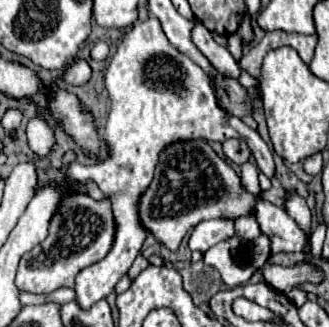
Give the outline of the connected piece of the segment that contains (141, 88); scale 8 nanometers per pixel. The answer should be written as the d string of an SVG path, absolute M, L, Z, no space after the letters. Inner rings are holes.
M155 16L135 24L123 36L121 46L109 62L105 86L111 96L111 110L103 136L107 154L93 166L75 166L73 162L63 170L65 176L73 180L93 180L101 192L111 198L117 222L111 252L101 262L81 270L75 278L75 300L85 310L113 292L115 284L127 274L143 240L147 238L147 232L137 218L137 202L145 192L145 186L153 180L157 158L165 146L177 140L225 142L229 138L243 138L251 148L251 154L257 158L259 170L269 178L275 174L271 150L259 132L245 126L239 118L227 120L225 110L217 110L217 98L213 98L205 72L195 62L189 62L185 54L177 54L177 50L169 46L169 40Z

